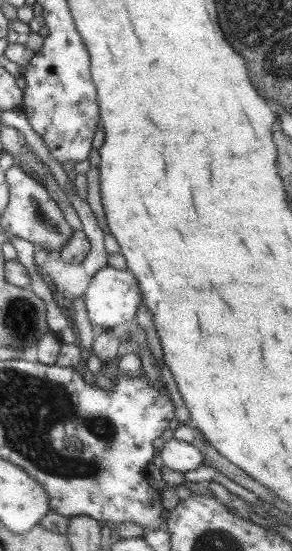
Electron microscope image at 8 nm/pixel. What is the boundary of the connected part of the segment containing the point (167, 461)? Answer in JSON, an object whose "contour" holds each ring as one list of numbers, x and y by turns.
{"contour":[[176,439,166,441,159,455,164,466,181,474,193,471,203,464,203,457,198,449]]}

